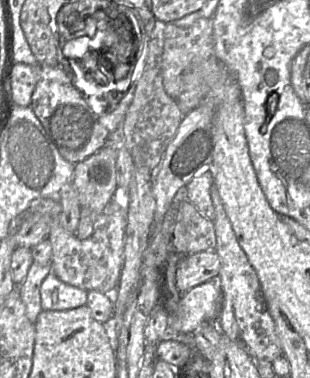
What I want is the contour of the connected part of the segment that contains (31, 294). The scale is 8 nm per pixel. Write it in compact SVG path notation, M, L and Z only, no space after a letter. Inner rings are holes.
M33 262L23 282L17 285L22 302L25 305L26 316L33 324L36 323L38 315L42 311L40 297L41 284L51 271L50 264L39 265Z

